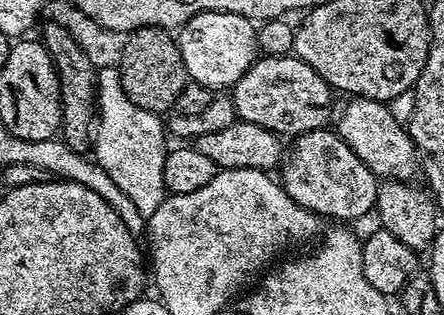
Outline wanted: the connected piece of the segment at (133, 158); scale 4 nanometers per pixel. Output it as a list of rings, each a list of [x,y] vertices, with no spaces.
[[[99,68],[92,157],[100,167],[104,167],[104,171],[108,171],[108,176],[114,180],[116,187],[120,187],[120,191],[124,191],[124,195],[136,203],[140,215],[147,219],[168,196],[164,183],[164,159],[168,152],[166,137],[168,138],[168,133],[163,118],[152,111],[144,111],[144,107],[136,107],[136,103],[124,95],[117,68]]]

